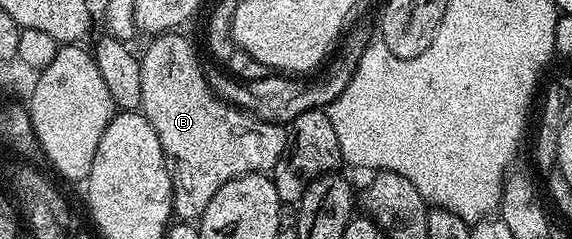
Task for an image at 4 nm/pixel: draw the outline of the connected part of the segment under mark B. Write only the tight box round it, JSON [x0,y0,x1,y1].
[140,31,288,223]

